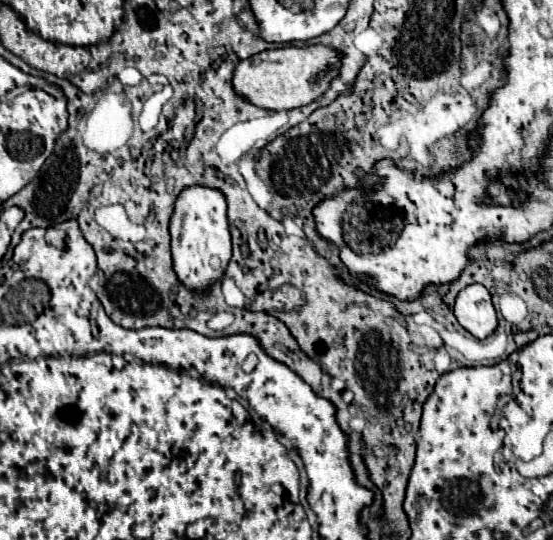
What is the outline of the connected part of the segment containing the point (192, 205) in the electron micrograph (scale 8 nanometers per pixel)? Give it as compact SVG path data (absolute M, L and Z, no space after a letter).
M205 185L185 187L175 201L169 231L171 231L173 269L179 281L197 291L209 289L209 285L223 275L231 259L231 235L227 223L225 195L219 189Z

